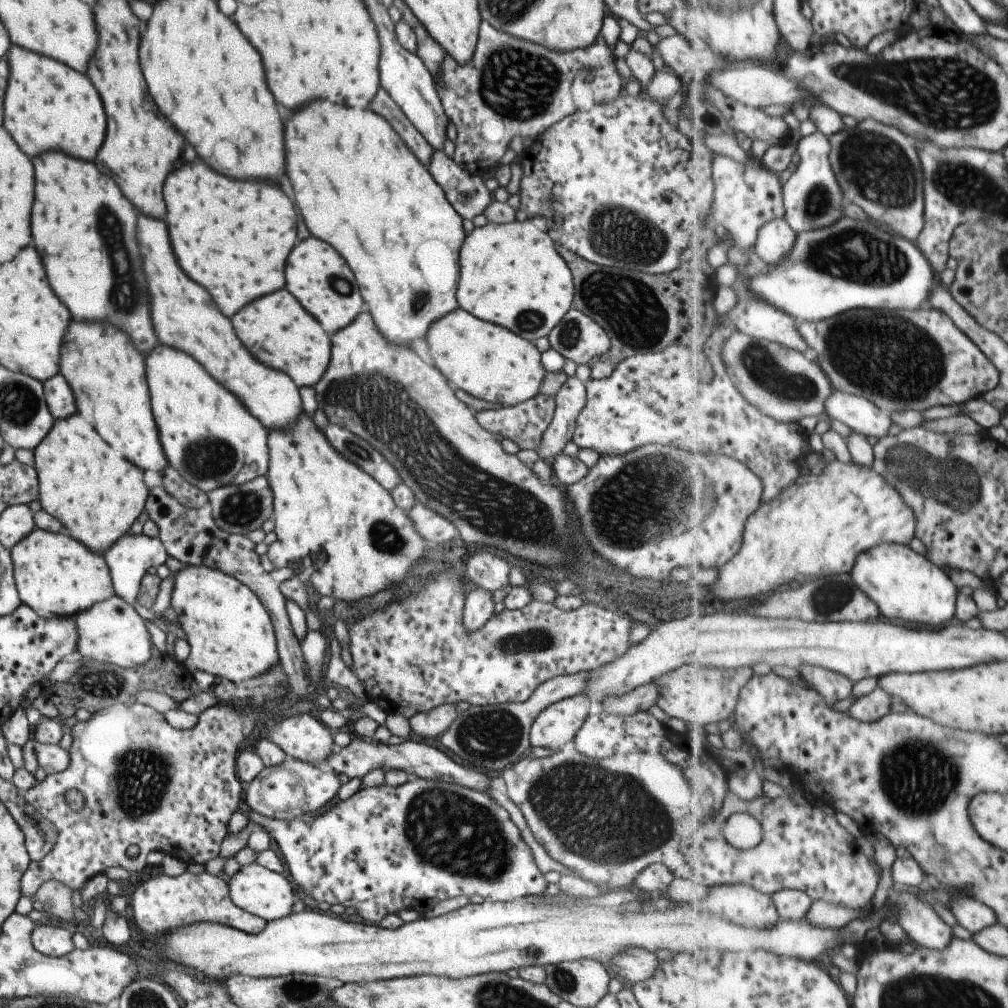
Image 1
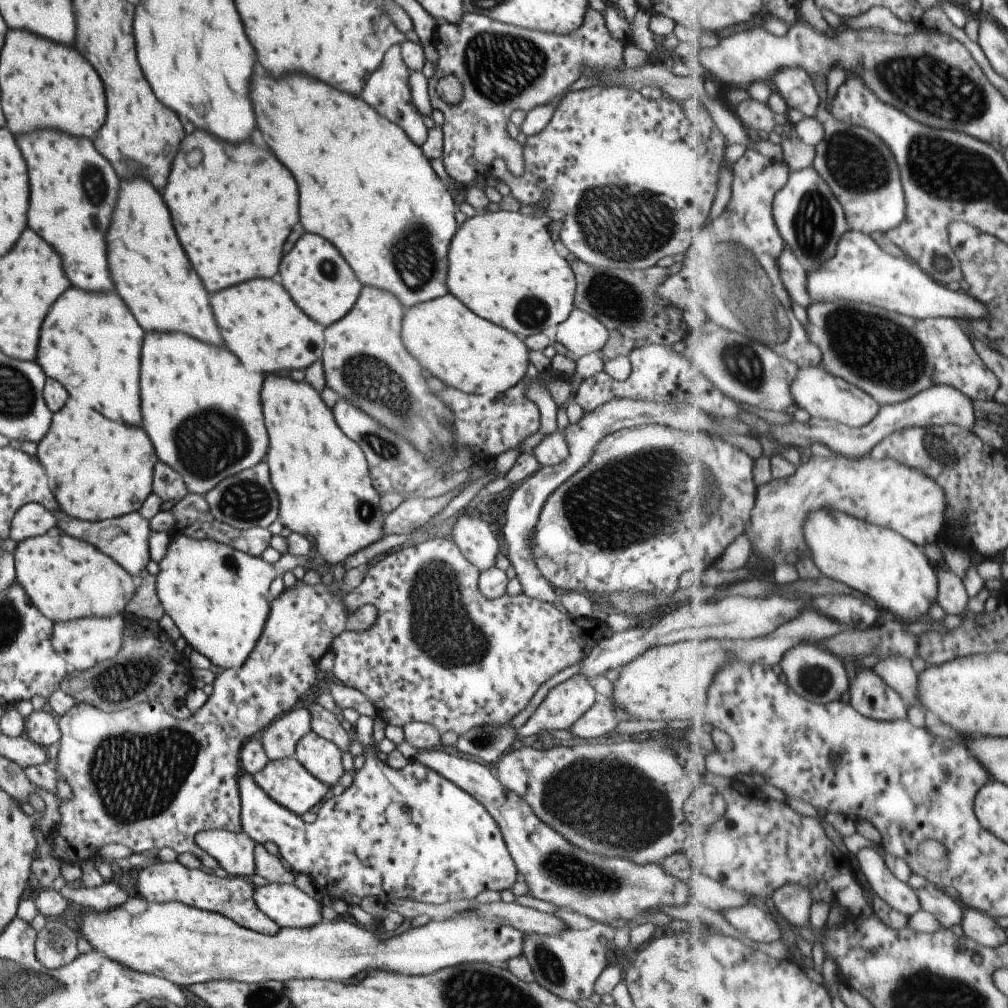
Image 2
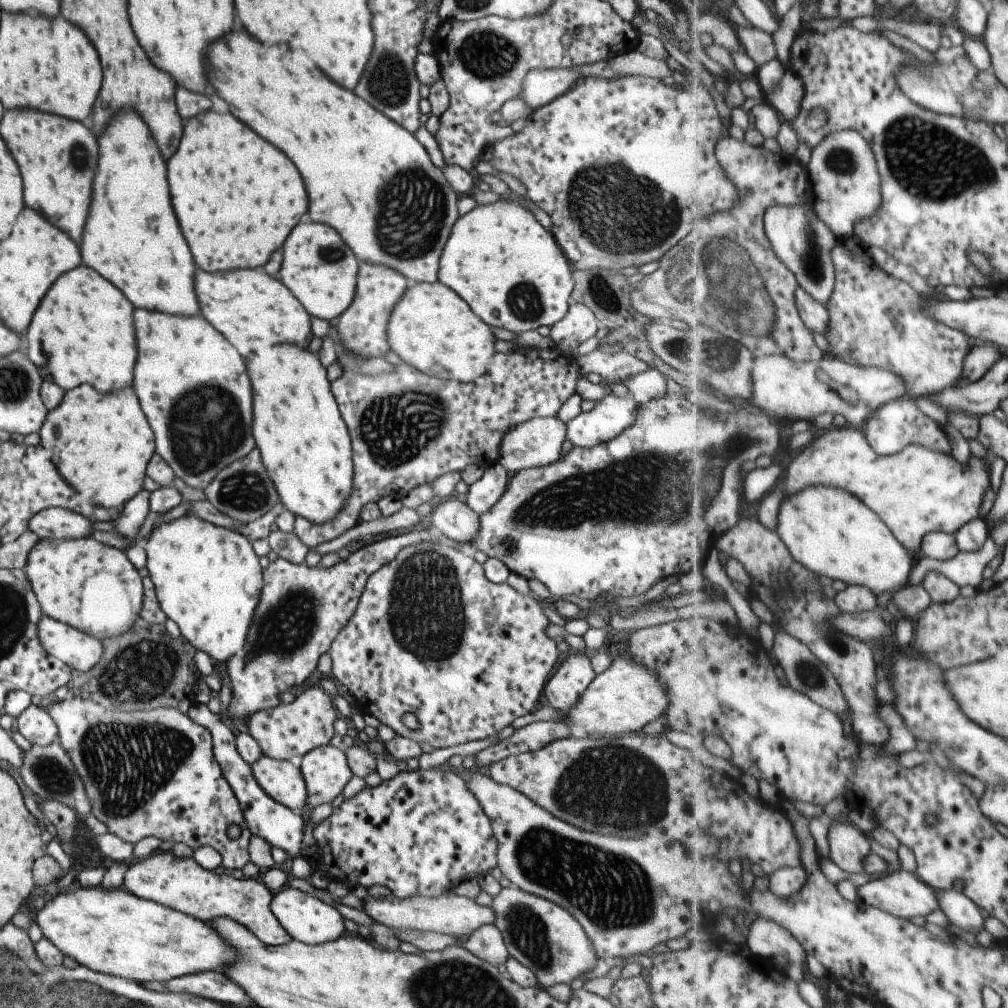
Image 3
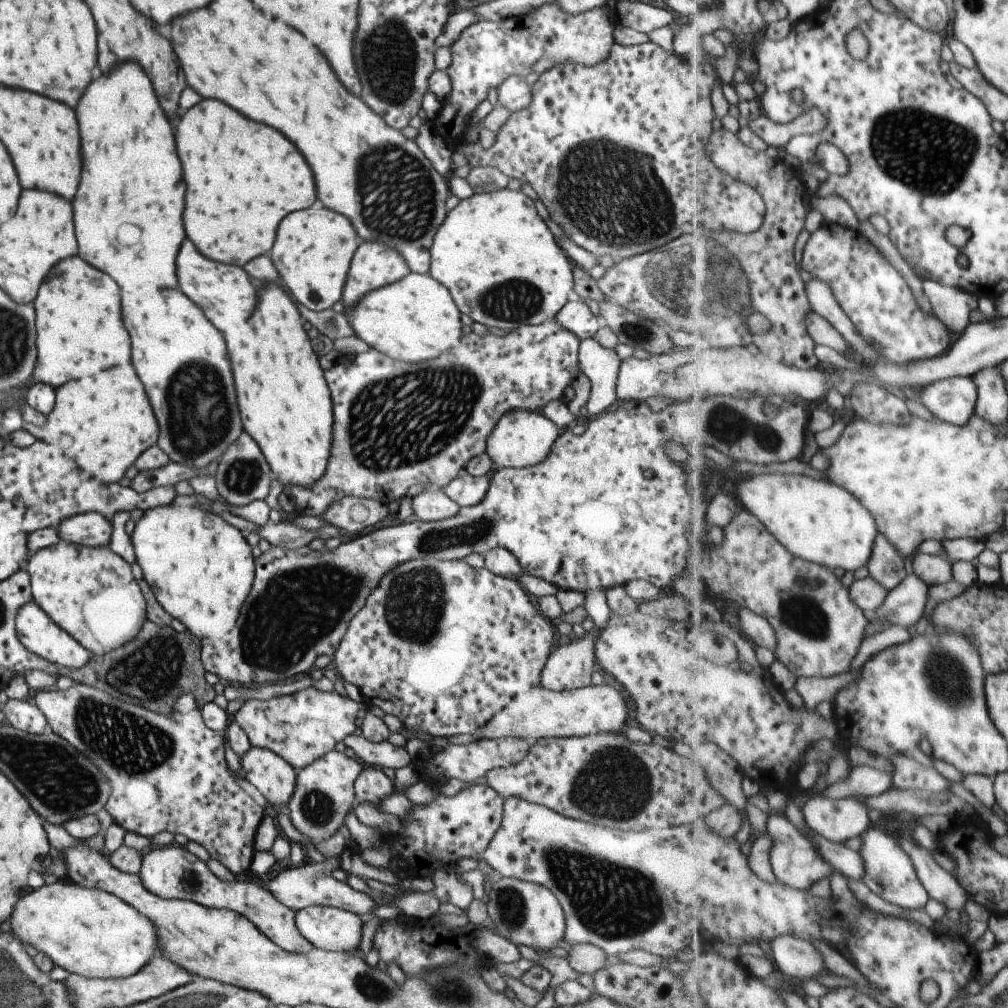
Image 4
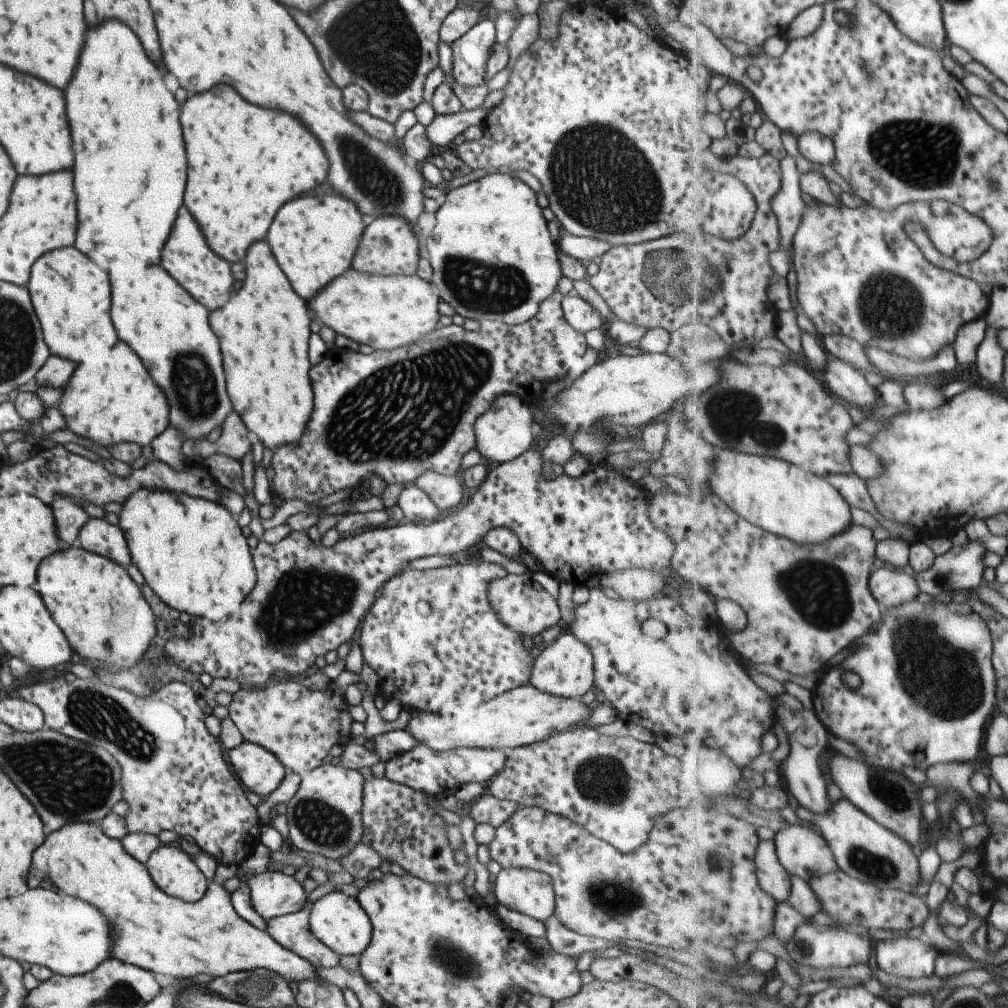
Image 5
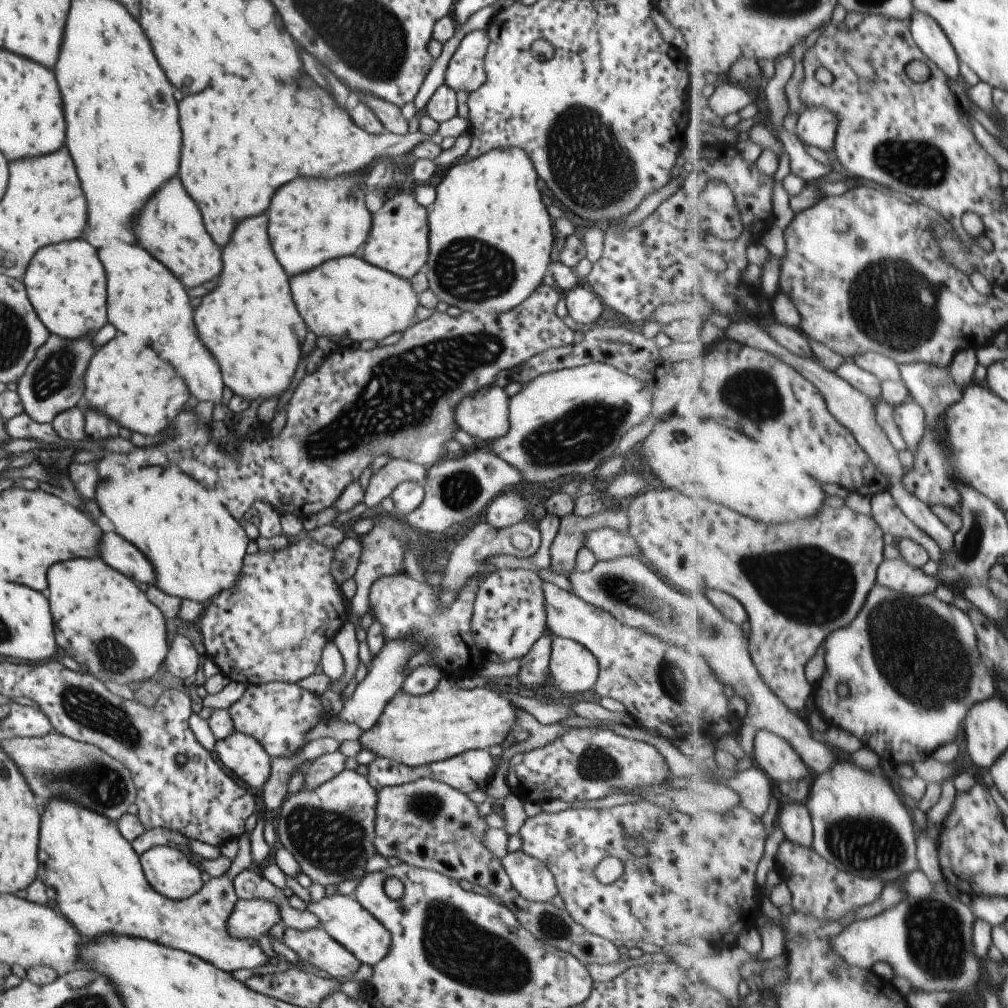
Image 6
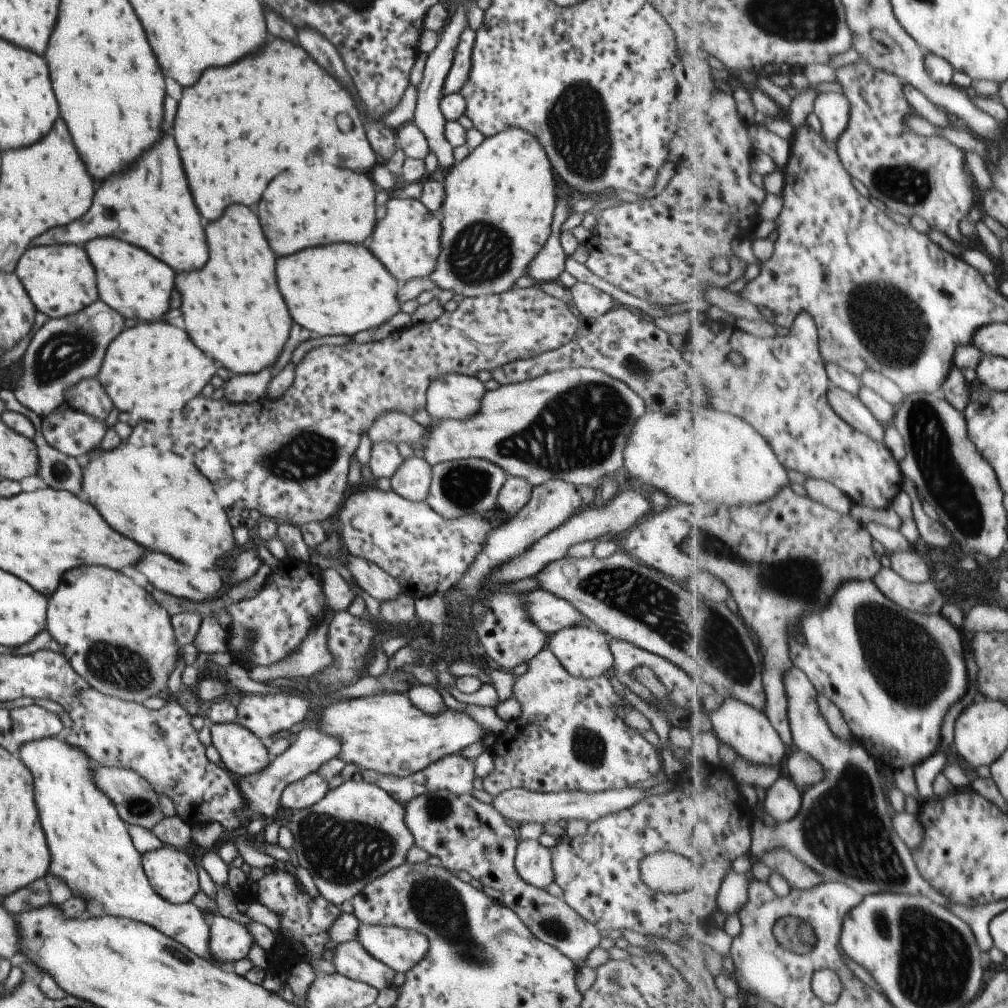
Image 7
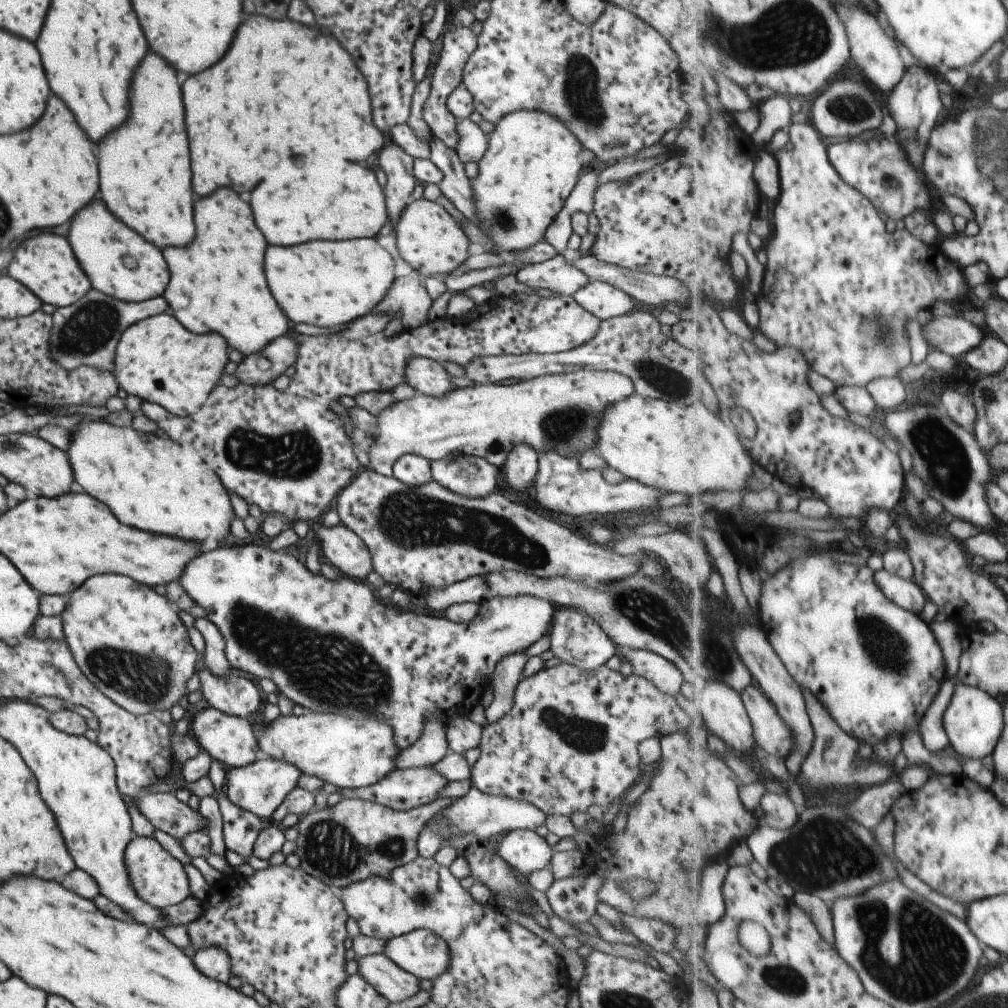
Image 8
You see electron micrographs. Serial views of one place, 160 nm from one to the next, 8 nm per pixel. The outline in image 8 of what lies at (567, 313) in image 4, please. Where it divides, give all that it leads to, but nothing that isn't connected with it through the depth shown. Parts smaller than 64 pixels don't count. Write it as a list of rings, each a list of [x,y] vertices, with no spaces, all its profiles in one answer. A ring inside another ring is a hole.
[[[590,280],[572,297],[581,308],[600,320],[626,315],[633,308],[630,296],[603,281]]]

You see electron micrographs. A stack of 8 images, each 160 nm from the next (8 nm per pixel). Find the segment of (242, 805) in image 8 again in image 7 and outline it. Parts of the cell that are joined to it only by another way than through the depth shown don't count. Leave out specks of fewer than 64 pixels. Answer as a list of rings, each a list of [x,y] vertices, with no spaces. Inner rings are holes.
[[[302,728],[293,735],[290,746],[281,754],[273,756],[264,769],[240,778],[237,788],[245,800],[246,808],[262,816],[267,816],[268,819],[274,819],[275,813],[280,807],[282,790],[287,785],[315,773],[321,764],[336,756],[339,747],[336,739],[317,732],[315,728]]]

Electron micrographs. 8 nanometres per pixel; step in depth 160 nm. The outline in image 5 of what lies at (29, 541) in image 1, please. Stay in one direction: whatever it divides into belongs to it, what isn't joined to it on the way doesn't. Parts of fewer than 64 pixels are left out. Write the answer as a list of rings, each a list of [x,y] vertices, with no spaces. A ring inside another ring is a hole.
[[[81,547],[57,550],[47,558],[43,558],[43,562],[39,564],[35,586],[37,586],[35,591],[43,599],[43,604],[49,611],[53,622],[66,638],[74,658],[90,666],[95,666],[95,660],[97,660],[99,664],[107,664],[107,667],[130,669],[138,664],[143,654],[147,652],[155,636],[156,620],[147,602],[143,600],[139,588],[133,584],[127,572],[121,566],[113,564],[111,560],[85,552],[85,549],[81,550]]]

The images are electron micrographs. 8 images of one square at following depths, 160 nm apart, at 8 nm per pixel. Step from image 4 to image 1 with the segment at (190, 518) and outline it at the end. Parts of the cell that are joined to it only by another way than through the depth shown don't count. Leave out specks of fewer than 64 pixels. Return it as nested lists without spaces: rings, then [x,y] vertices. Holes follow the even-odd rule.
[[[185,565],[174,574],[170,606],[175,611],[177,625],[184,631],[185,641],[190,648],[185,660],[189,672],[203,670],[213,674],[215,679],[224,678],[249,685],[251,678],[279,665],[276,640],[267,611],[248,586],[235,580],[234,576],[220,571],[217,567]]]

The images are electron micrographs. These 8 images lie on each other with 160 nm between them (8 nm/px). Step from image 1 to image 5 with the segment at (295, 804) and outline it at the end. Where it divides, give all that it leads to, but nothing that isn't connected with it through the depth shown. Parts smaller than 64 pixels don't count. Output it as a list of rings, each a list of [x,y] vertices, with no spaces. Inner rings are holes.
[[[247,741],[228,749],[227,760],[239,782],[262,799],[277,788],[285,774],[274,754]]]

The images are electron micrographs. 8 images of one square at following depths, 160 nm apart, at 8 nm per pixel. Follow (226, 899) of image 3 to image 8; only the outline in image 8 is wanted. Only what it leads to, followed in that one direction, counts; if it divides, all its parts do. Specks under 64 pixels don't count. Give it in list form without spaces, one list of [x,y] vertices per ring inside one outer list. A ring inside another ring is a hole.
[[[133,834],[123,851],[123,866],[126,866],[134,892],[153,908],[165,909],[190,895],[182,864],[163,850],[152,836],[143,838]],[[385,955],[355,957],[358,961],[357,974],[366,980],[388,1002],[401,1002],[411,998],[420,990],[419,979]]]

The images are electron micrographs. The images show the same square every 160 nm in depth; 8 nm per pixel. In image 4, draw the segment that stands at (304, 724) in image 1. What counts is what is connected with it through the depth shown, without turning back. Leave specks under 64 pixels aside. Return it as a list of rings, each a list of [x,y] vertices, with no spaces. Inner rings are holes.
[[[334,749],[319,756],[311,764],[303,766],[296,775],[295,790],[287,802],[289,820],[293,828],[301,836],[317,844],[333,836],[344,824],[347,812],[355,804],[354,783],[362,767],[363,765],[355,757],[349,758]]]

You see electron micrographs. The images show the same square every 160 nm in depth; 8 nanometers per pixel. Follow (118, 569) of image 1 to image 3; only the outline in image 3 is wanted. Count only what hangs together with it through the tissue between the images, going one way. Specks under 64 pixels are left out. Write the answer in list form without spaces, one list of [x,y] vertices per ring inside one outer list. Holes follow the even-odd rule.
[[[145,488],[139,489],[127,502],[125,502],[120,515],[114,519],[115,531],[121,536],[133,538],[135,532],[139,530],[139,526],[148,512],[148,498],[150,492]]]

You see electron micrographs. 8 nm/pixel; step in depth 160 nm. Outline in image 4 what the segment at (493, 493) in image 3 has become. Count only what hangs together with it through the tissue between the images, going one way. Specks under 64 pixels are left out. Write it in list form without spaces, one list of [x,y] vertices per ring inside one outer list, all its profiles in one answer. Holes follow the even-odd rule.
[[[465,474],[451,480],[449,484],[442,487],[441,491],[457,506],[469,507],[481,502],[487,494],[489,477],[489,475],[473,477]]]

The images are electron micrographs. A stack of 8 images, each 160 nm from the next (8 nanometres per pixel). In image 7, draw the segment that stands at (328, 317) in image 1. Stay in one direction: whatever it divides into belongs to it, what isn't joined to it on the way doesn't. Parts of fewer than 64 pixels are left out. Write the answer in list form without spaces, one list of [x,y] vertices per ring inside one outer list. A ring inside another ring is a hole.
[[[307,164],[307,166],[303,166],[303,168],[299,170],[299,174],[287,172],[285,176],[287,176],[287,180],[285,180],[285,178],[277,178],[277,180],[269,182],[269,186],[265,188],[265,192],[261,194],[261,198],[259,198],[259,202],[257,202],[257,218],[259,218],[263,236],[265,236],[267,244],[271,246],[271,250],[275,252],[275,256],[287,256],[289,252],[301,250],[301,248],[305,248],[305,246],[323,246],[335,243],[361,244],[367,236],[370,236],[376,225],[374,218],[376,205],[374,196],[377,188],[372,180],[367,177],[366,172],[359,174],[359,172],[351,172],[351,170],[345,170],[345,168],[337,168],[337,166],[331,166],[331,164]]]

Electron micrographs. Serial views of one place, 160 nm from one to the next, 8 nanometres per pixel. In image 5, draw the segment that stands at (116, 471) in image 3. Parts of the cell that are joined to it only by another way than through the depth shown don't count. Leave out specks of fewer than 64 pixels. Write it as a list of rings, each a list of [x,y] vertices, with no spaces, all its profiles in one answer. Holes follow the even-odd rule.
[[[117,342],[93,362],[79,363],[62,389],[57,408],[64,416],[66,428],[105,449],[121,440],[147,446],[168,425],[166,396],[125,342]]]

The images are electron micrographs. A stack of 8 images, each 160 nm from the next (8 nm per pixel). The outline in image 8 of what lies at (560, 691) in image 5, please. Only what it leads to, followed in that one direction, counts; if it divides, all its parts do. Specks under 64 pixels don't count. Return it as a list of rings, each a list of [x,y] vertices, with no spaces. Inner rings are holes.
[[[559,607],[552,614],[549,635],[549,650],[563,663],[583,670],[593,670],[604,665],[611,656],[618,654],[619,649],[603,632],[598,622],[581,610],[571,607]]]

